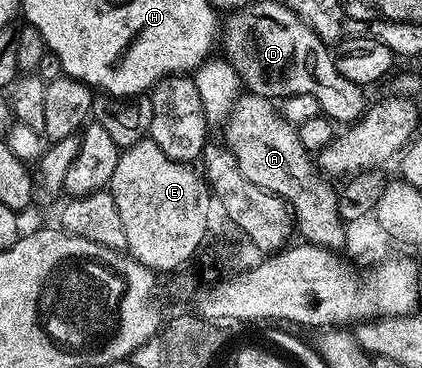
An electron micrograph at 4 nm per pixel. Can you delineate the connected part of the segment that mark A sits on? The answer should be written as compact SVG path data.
M245 93L225 120L223 130L223 142L235 161L239 161L243 177L289 204L296 234L301 234L306 244L340 252L345 246L346 224L341 221L337 209L338 192L324 183L326 180L315 168L310 152L300 143L298 128L281 118L278 108L270 100L262 95Z

